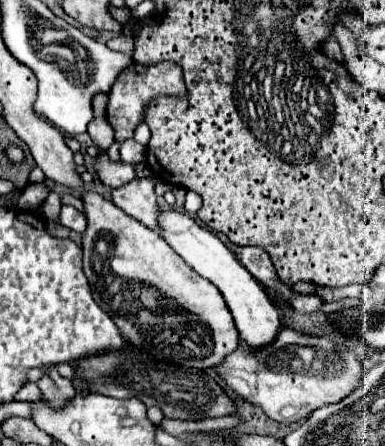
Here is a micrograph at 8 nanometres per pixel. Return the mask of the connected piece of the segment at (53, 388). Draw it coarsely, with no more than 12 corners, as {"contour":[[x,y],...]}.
{"contour":[[51,366],[37,382],[41,394],[63,406],[75,388]]}

